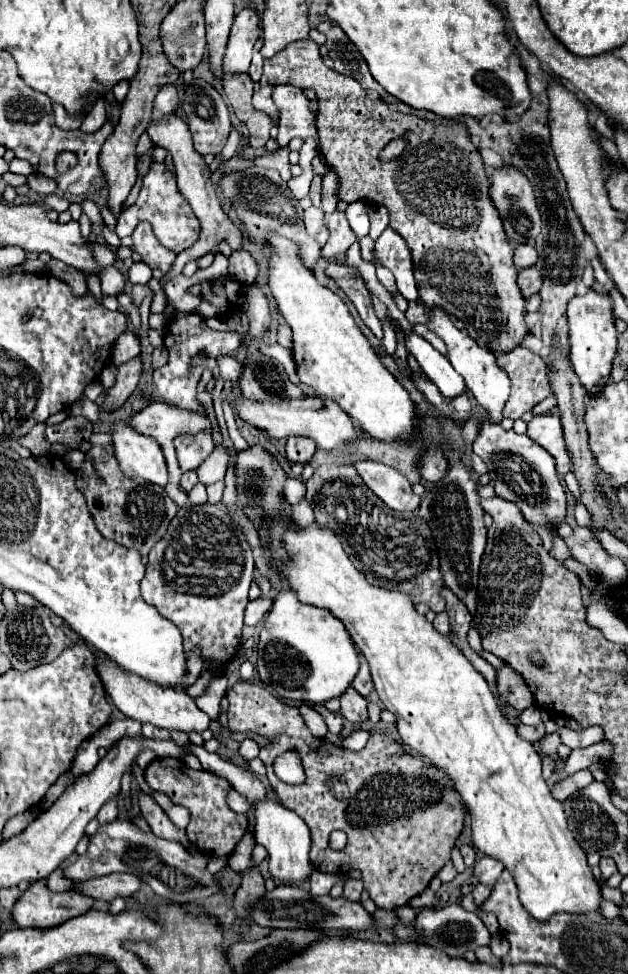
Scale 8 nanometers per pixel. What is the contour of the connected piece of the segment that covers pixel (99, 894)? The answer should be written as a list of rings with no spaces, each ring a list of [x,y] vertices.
[[[111,873],[103,877],[93,877],[87,881],[77,881],[75,891],[101,899],[101,901],[113,901],[115,897],[129,897],[139,889],[141,881],[129,873]]]

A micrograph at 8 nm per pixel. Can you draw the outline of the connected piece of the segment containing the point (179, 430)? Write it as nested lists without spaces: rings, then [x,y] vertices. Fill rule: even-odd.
[[[151,403],[149,407],[145,407],[141,413],[137,413],[135,421],[133,421],[133,427],[143,433],[143,435],[149,435],[153,437],[155,441],[161,445],[163,449],[163,457],[165,457],[165,463],[167,463],[167,471],[169,471],[169,487],[165,487],[165,491],[169,493],[169,497],[179,505],[179,507],[185,507],[185,505],[191,505],[189,503],[189,497],[187,493],[181,493],[179,489],[179,479],[181,479],[181,469],[177,465],[177,457],[175,457],[175,449],[173,449],[173,439],[177,435],[183,435],[183,433],[201,433],[201,431],[207,431],[207,433],[215,433],[213,431],[213,425],[209,421],[207,415],[201,415],[201,413],[195,413],[195,411],[189,411],[189,409],[179,409],[179,407],[173,407],[173,405],[165,405],[165,403]]]

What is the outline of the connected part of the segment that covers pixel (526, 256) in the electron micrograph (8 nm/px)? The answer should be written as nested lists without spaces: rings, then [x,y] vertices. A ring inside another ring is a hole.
[[[517,245],[515,249],[515,265],[517,269],[525,269],[525,267],[533,267],[537,263],[537,251],[533,245]]]

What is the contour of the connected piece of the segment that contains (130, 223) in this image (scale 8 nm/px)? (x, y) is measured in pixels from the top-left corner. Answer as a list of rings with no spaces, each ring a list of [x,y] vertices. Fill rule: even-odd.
[[[157,161],[151,163],[147,175],[141,179],[141,189],[139,189],[139,197],[137,197],[135,205],[127,207],[119,215],[115,232],[121,238],[130,236],[141,221],[149,221],[159,243],[163,247],[171,247],[175,253],[189,249],[199,239],[201,225],[199,225],[197,217],[193,217],[193,211],[189,209],[189,203],[185,201],[185,197],[181,197],[181,193],[177,193],[175,173],[167,163],[157,163]]]

